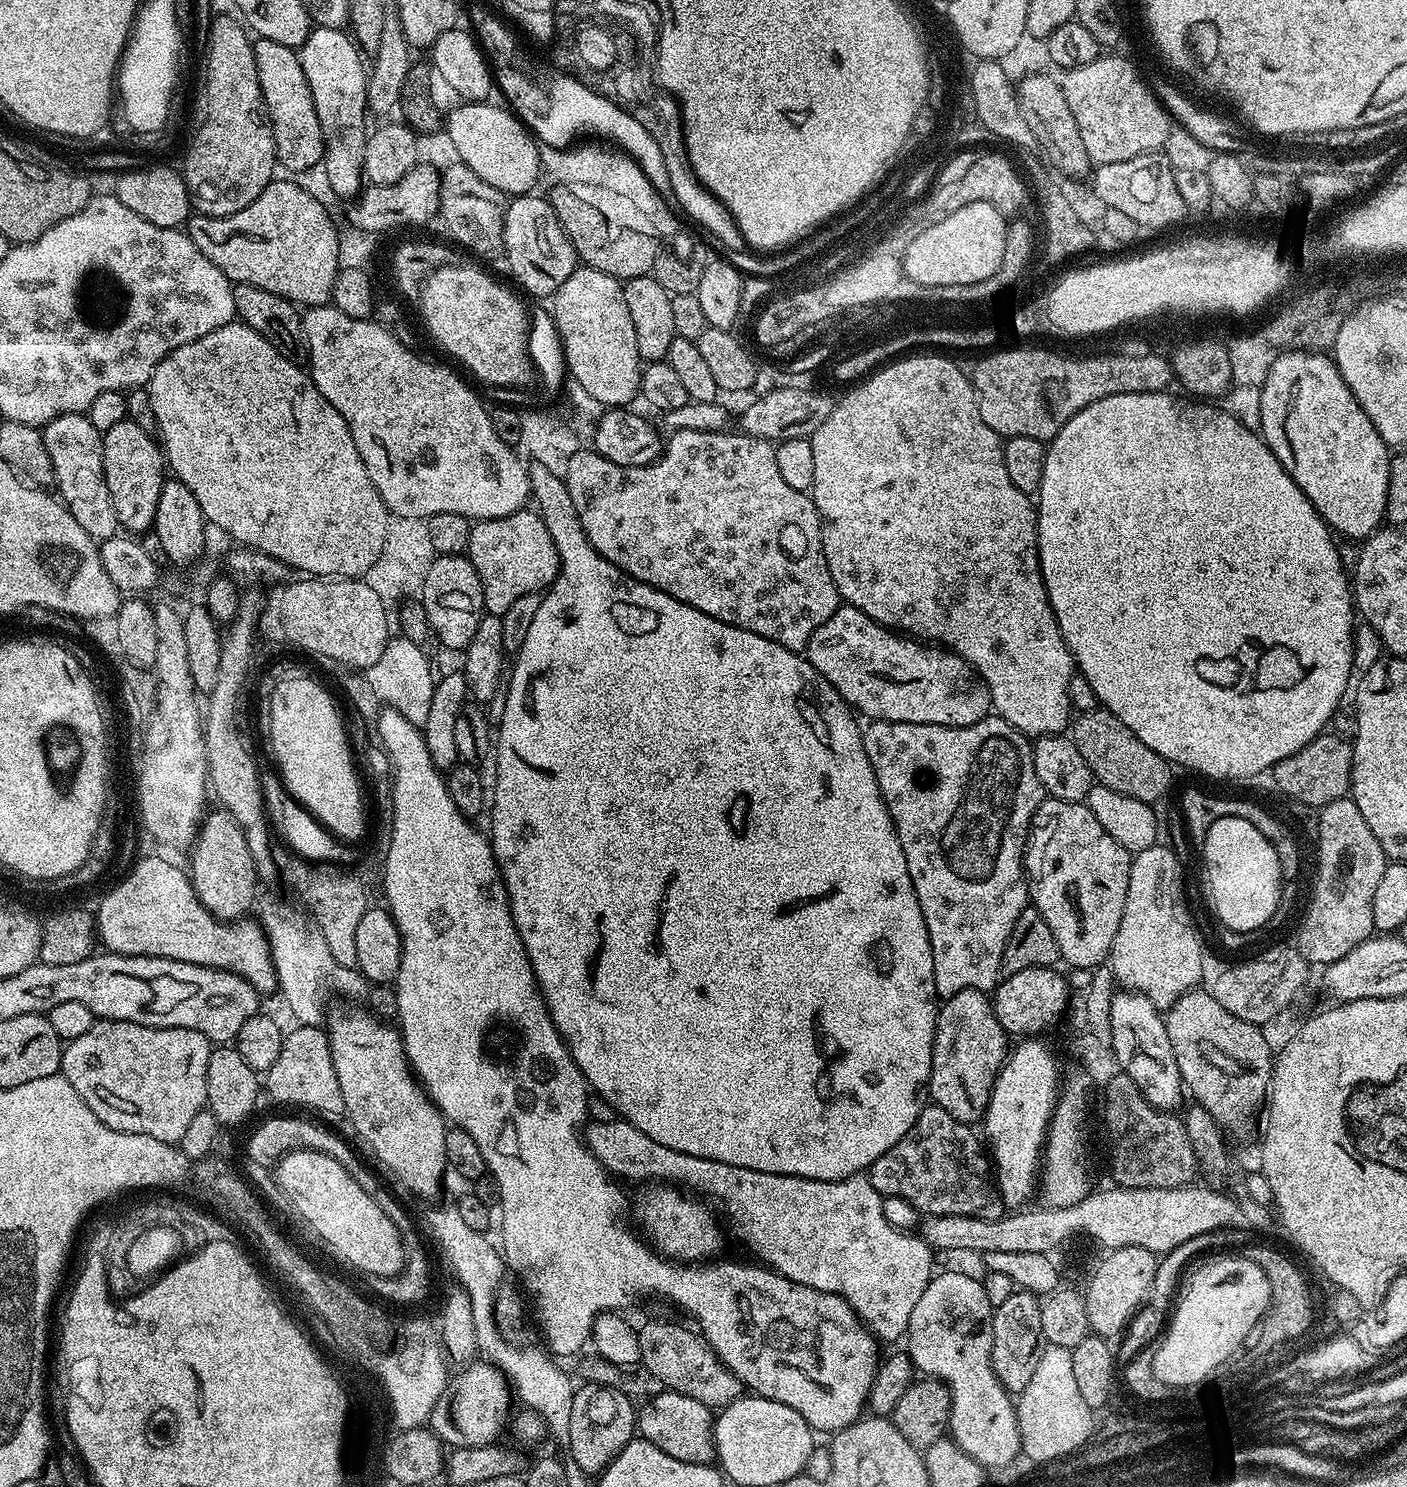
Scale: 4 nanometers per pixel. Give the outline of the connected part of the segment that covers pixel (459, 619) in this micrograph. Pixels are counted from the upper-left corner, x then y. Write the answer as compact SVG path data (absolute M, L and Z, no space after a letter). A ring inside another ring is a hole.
M437 555L426 574L422 603L433 637L437 636L448 648L463 650L468 647L470 638L474 638L474 630L478 630L478 622L482 622L486 613L482 582L467 555Z

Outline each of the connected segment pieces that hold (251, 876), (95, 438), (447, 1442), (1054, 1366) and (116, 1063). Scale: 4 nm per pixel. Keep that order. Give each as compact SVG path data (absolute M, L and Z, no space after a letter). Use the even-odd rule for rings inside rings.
M225 810L209 811L205 815L200 833L190 849L192 868L190 879L202 906L210 910L219 920L229 922L249 915L252 903L256 900L256 884L258 877L254 858L250 854L250 846L246 846L246 838L238 826L232 813Z
M83 413L60 415L43 425L42 431L53 466L54 484L65 508L94 540L113 538L120 527L112 495L106 486L103 435Z
M479 1363L466 1365L456 1377L452 1376L447 1381L444 1393L434 1403L428 1416L427 1427L449 1449L491 1444L509 1423L510 1413L513 1411L512 1402L514 1403L509 1379L495 1364Z
M1045 1347L1038 1370L1034 1370L1034 1378L1030 1378L1030 1386L1026 1386L1026 1390L1019 1393L1015 1401L1023 1455L1036 1460L1037 1465L1044 1464L1049 1456L1068 1452L1072 1444L1079 1440L1090 1440L1093 1435L1094 1412L1083 1398L1084 1390L1077 1387L1071 1356L1070 1348Z
M97 1019L86 1034L67 1041L63 1045L64 1053L60 1059L60 1072L78 1090L82 1102L98 1114L106 1126L119 1132L146 1134L158 1138L158 1142L179 1145L180 1139L190 1122L199 1112L205 1111L208 1095L206 1094L206 1066L210 1066L212 1041L198 1030L185 1028L151 1028L125 1020Z

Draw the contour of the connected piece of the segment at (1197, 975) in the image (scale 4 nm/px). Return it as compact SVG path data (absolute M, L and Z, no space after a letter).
M1160 842L1133 855L1126 906L1110 957L1115 983L1141 992L1161 1010L1171 1008L1179 996L1193 991L1204 976L1204 940L1188 913L1184 868L1179 858L1171 847L1163 848Z

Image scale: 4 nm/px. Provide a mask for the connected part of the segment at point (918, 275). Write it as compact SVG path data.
M970 202L945 218L932 232L923 232L912 244L912 252L904 259L904 272L914 282L956 290L961 286L979 286L984 278L994 275L1006 248L1008 224L1005 213L990 202Z

